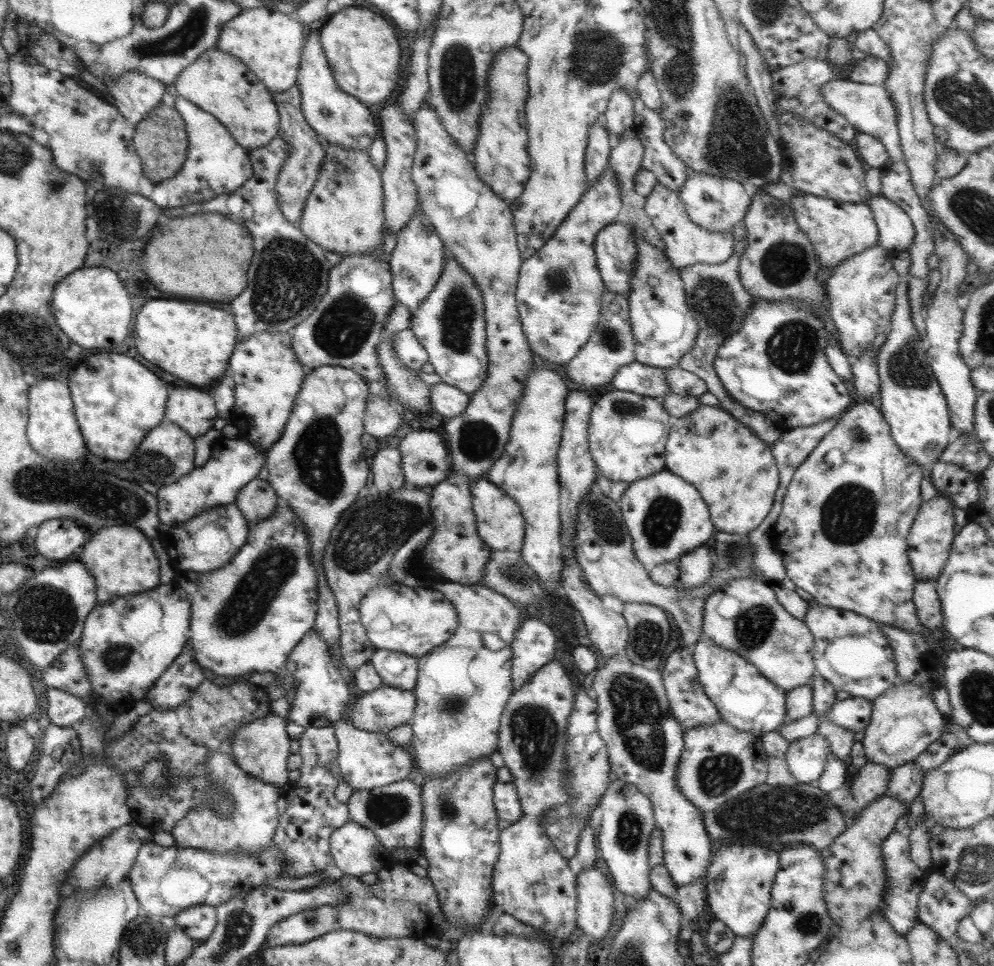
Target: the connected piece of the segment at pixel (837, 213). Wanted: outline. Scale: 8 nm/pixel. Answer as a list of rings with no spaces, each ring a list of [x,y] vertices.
[[[866,168],[865,185],[869,192],[869,198],[865,202],[859,202],[858,204],[820,198],[813,194],[806,194],[804,191],[796,191],[791,196],[788,205],[794,213],[800,230],[804,231],[804,234],[814,245],[817,261],[820,265],[817,278],[825,291],[827,288],[826,281],[829,277],[828,272],[838,266],[839,262],[855,254],[860,254],[879,242],[879,230],[871,214],[868,200],[881,194],[882,175],[882,171],[879,168]]]

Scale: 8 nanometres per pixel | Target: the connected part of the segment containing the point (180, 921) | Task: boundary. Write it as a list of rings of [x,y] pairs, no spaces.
[[[192,906],[180,910],[175,916],[175,924],[194,940],[205,941],[217,923],[217,912],[212,906]]]

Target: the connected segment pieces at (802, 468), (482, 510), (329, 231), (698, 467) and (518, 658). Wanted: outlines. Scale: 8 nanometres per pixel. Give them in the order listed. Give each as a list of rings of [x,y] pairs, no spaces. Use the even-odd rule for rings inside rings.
[[[855,399],[854,403],[839,417],[836,427],[826,434],[826,436],[818,443],[818,446],[808,455],[808,458],[794,471],[794,476],[790,481],[787,492],[784,496],[781,513],[773,524],[773,531],[778,534],[778,542],[776,549],[782,554],[788,556],[786,562],[786,572],[788,578],[802,590],[809,592],[821,605],[829,606],[837,609],[851,610],[856,614],[870,618],[870,620],[881,622],[881,624],[889,624],[900,630],[908,632],[918,632],[918,635],[924,635],[929,650],[937,659],[943,657],[945,651],[942,644],[934,632],[927,629],[919,620],[914,602],[912,602],[914,585],[917,579],[913,573],[910,559],[908,556],[908,535],[916,518],[917,512],[922,504],[920,483],[923,477],[923,470],[909,456],[906,456],[900,447],[894,442],[890,433],[888,424],[882,415],[882,412],[872,405],[871,401]],[[832,448],[838,448],[844,456],[844,463],[836,469],[828,469],[824,463],[824,456]]]
[[[486,477],[478,478],[470,484],[473,511],[476,517],[478,536],[493,550],[521,550],[525,535],[525,520],[521,508],[498,486],[494,486]]]
[[[330,143],[325,148],[325,157],[323,158],[322,168],[319,173],[319,177],[316,179],[313,190],[306,199],[301,219],[296,227],[300,227],[302,232],[312,241],[315,242],[320,248],[323,248],[326,252],[336,252],[342,257],[347,256],[360,256],[360,254],[369,254],[369,252],[375,252],[379,256],[384,254],[384,230],[385,230],[385,216],[384,216],[384,195],[383,195],[383,182],[381,179],[381,172],[376,170],[376,167],[372,164],[368,151],[362,151],[360,149],[344,149],[336,143]]]
[[[698,405],[681,418],[671,418],[671,432],[665,444],[665,469],[692,484],[706,502],[716,530],[745,536],[770,514],[779,486],[779,470],[771,448],[748,427],[718,405]]]
[[[525,612],[525,621],[511,642],[513,692],[527,683],[556,654],[558,639],[544,621]]]

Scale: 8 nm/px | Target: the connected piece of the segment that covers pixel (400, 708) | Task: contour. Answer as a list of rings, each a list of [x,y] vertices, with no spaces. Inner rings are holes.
[[[383,684],[372,692],[362,693],[345,718],[360,730],[386,735],[393,728],[409,723],[415,706],[416,697],[412,690]]]

